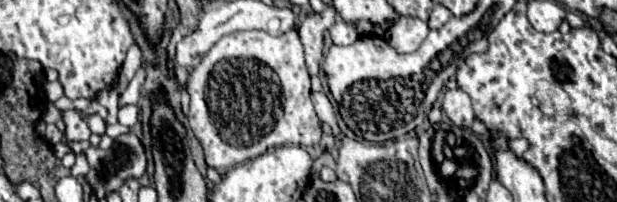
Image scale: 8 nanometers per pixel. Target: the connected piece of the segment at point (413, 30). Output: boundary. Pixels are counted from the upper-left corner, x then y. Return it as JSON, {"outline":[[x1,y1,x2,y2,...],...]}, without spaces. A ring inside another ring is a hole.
{"outline":[[400,17,396,25,392,25,386,33,386,41,398,53,412,53,416,51,428,35,428,23,416,17]]}

